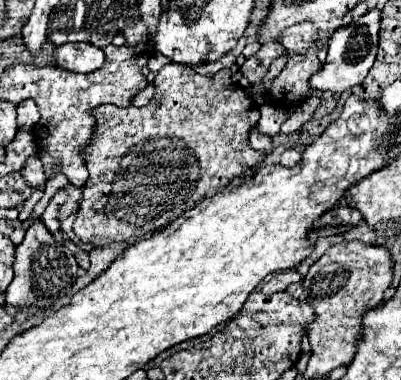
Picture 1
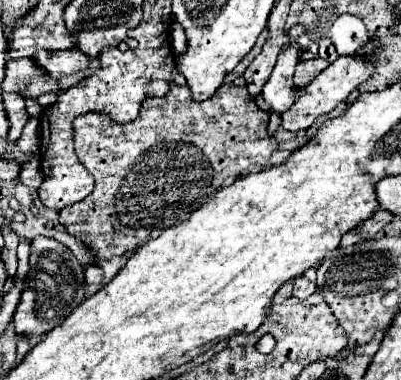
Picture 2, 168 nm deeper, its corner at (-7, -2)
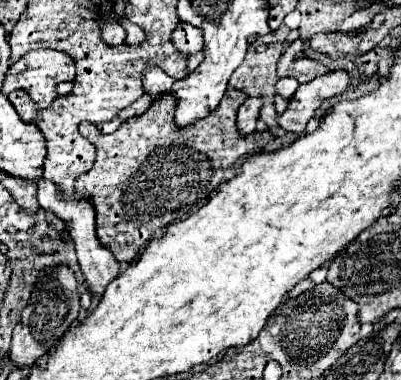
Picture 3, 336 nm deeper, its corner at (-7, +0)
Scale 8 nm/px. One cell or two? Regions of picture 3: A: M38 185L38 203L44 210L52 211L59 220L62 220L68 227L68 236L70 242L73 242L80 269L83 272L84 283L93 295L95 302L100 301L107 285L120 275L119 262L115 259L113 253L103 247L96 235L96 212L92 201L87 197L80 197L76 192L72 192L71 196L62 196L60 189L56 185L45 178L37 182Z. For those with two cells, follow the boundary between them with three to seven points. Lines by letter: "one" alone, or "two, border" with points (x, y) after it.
A: one

